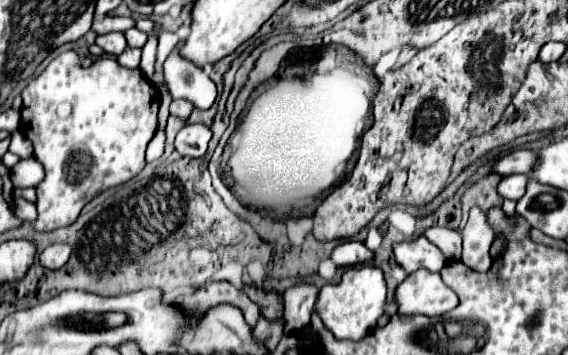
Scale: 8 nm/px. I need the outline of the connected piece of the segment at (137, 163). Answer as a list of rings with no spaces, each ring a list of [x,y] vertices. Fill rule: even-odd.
[[[69,50],[69,52],[63,52],[59,54],[35,80],[31,80],[25,90],[23,90],[23,108],[21,108],[21,134],[25,134],[31,142],[33,142],[33,156],[43,164],[45,168],[45,180],[37,186],[37,210],[39,210],[39,216],[35,220],[35,230],[43,232],[43,230],[55,230],[59,226],[67,226],[71,222],[77,220],[81,208],[91,200],[95,198],[99,192],[103,190],[109,190],[113,186],[119,186],[127,180],[131,180],[133,176],[137,176],[143,166],[145,166],[145,148],[149,144],[149,140],[155,136],[155,130],[157,130],[157,112],[159,112],[159,90],[155,90],[155,86],[151,84],[151,80],[147,80],[143,76],[143,72],[137,68],[137,70],[127,70],[123,68],[117,60],[109,60],[109,56],[99,56],[89,68],[83,68],[81,62],[79,62],[79,56]]]

